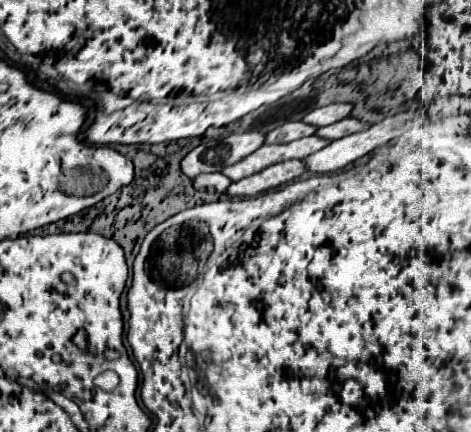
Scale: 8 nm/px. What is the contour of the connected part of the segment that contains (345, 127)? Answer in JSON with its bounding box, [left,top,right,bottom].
[316,118,364,140]

